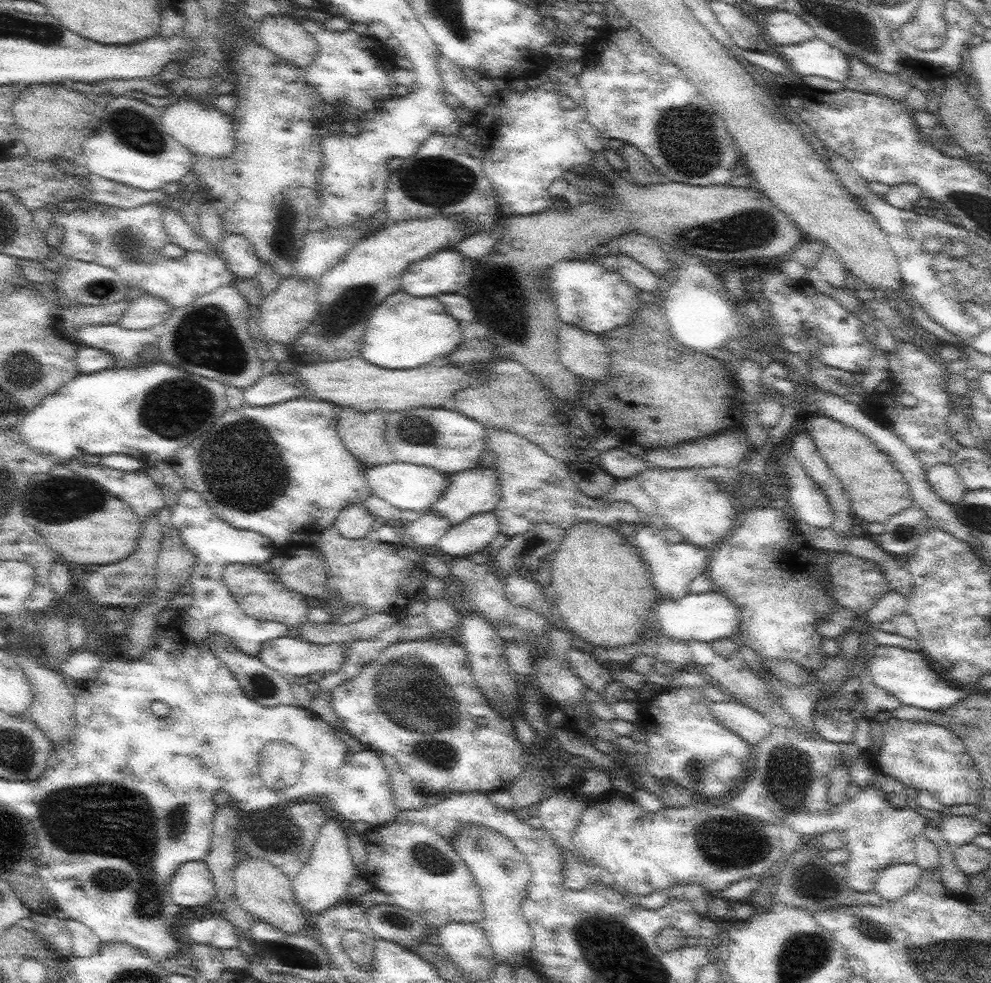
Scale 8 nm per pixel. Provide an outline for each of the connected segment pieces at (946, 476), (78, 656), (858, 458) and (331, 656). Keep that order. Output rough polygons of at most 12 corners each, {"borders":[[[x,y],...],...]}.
{"borders":[[[955,466],[927,472],[931,490],[949,506],[969,492]],[[81,646],[57,670],[83,684],[101,668],[101,654]],[[813,414],[809,436],[851,510],[885,524],[913,506],[905,476],[867,436]],[[263,642],[259,660],[287,680],[343,668],[351,644]]]}

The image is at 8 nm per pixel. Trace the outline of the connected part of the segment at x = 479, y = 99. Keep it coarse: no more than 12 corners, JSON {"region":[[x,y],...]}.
{"region":[[439,56],[439,76],[473,114],[489,104],[477,80],[467,80],[459,66]]}

